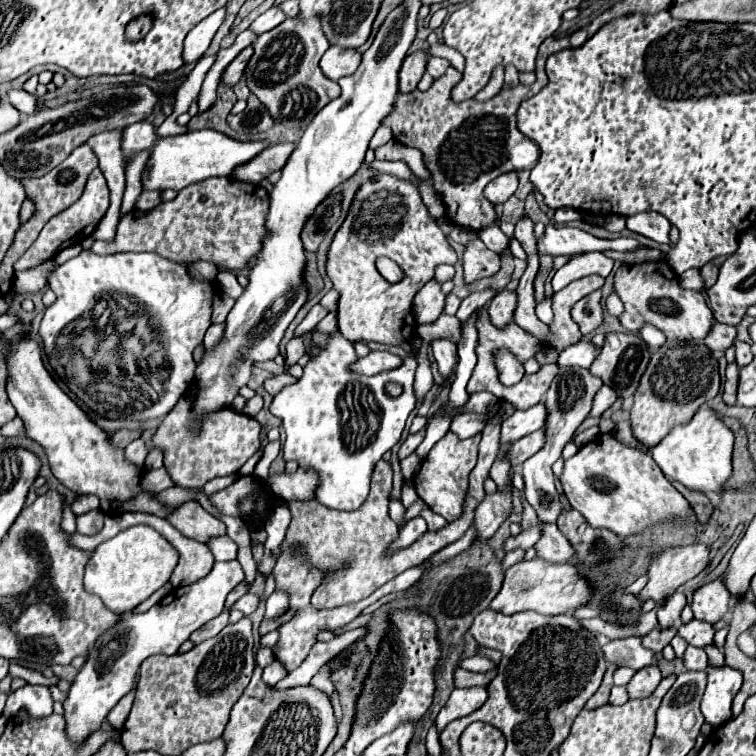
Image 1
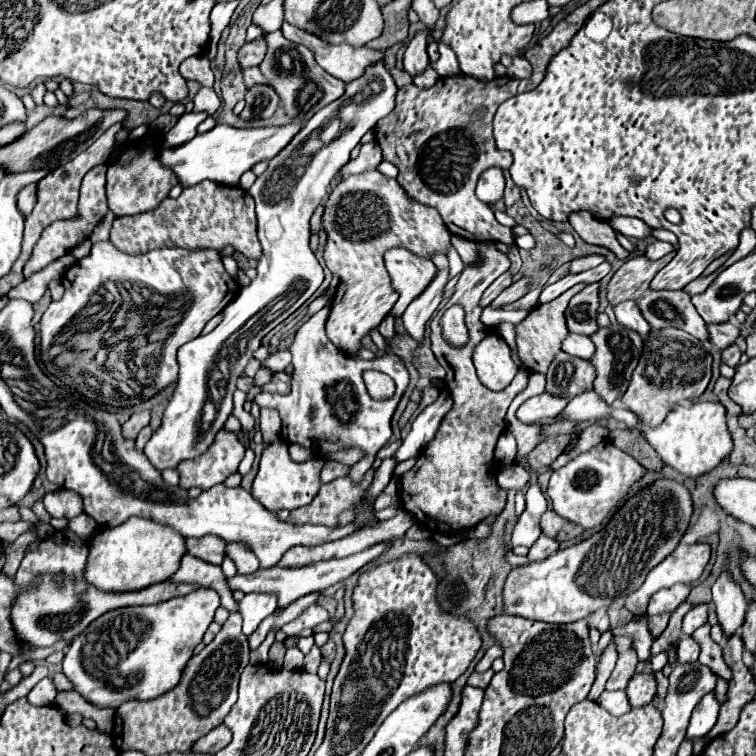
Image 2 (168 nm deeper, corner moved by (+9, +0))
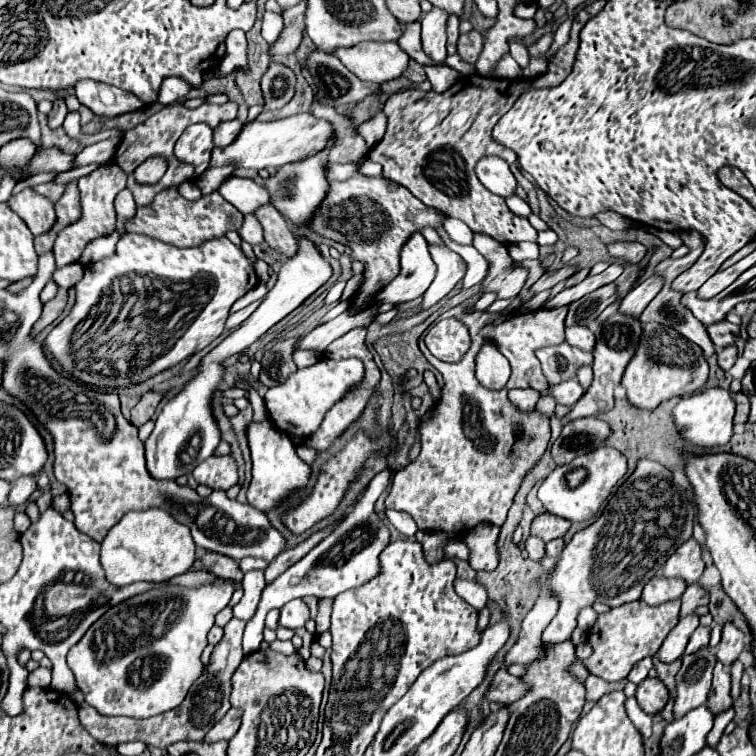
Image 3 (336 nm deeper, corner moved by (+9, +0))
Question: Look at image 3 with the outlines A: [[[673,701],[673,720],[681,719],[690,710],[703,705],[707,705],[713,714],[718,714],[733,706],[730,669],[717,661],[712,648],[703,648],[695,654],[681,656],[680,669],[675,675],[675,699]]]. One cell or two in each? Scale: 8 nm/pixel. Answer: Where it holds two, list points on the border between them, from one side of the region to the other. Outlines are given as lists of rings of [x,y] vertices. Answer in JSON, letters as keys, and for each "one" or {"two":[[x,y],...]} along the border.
{"A":{"two":[[717,661],[712,668],[712,681],[707,704]]}}

